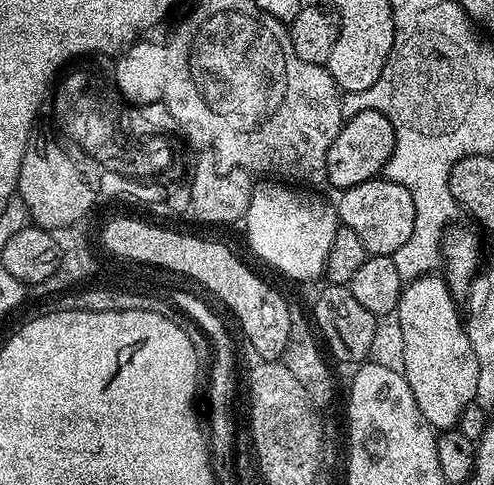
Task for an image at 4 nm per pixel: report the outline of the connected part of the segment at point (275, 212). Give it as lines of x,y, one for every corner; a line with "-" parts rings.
277,180
266,182
269,182
266,186
258,185
254,189
243,219
254,256
297,282
320,279
325,272
327,252
331,252
331,240
335,240
339,225
334,203
324,202
313,194
304,194
301,191
304,189

